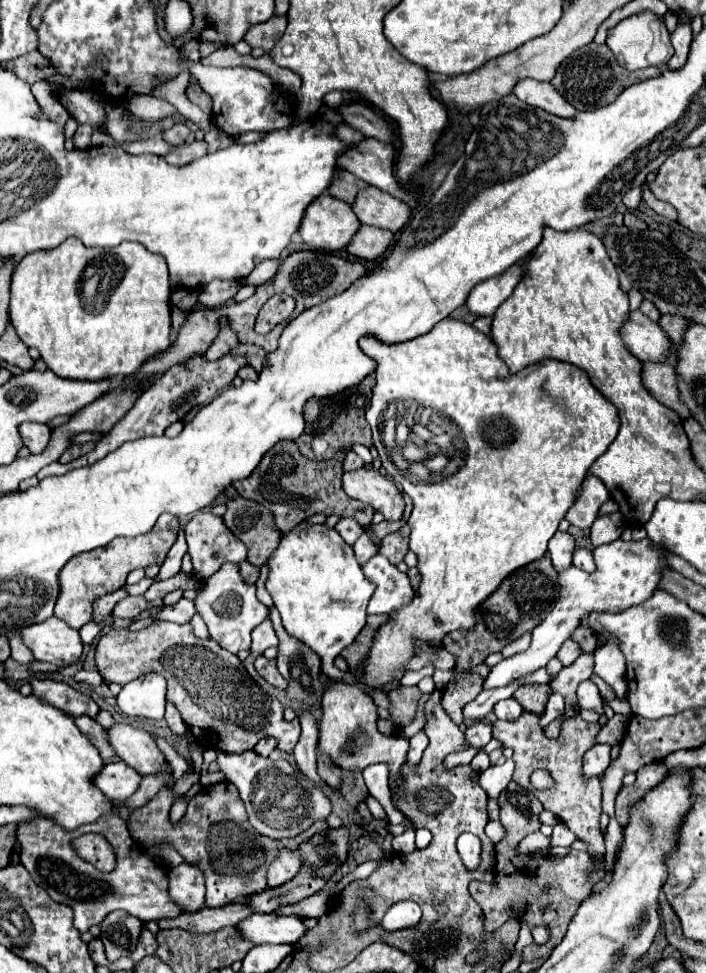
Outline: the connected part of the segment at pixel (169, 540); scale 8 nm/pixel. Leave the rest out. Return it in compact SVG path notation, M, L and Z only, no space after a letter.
M164 514L158 518L156 526L144 534L144 536L136 536L136 538L118 538L112 540L108 546L104 548L96 548L92 552L82 552L78 556L74 556L62 570L60 570L60 596L56 600L56 608L54 608L54 616L58 616L60 620L64 620L66 624L70 624L72 628L80 628L82 624L92 620L92 612L90 606L94 602L94 598L114 592L118 588L122 588L126 584L126 576L128 572L136 570L136 568L148 568L152 564L162 566L168 550L172 548L172 544L176 542L178 536L178 518L172 514Z

